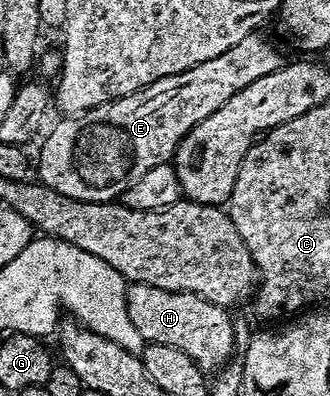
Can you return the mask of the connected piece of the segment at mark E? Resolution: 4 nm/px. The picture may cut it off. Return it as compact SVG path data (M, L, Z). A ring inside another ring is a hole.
M255 31L244 35L244 39L240 39L240 43L236 43L236 47L228 47L228 51L224 51L224 55L216 55L216 59L208 59L208 63L200 63L196 67L192 67L183 73L176 75L168 75L159 81L153 81L148 87L144 87L140 91L136 91L127 97L121 97L115 101L104 103L95 109L89 109L86 113L77 115L66 115L54 125L54 130L46 137L46 142L42 145L42 150L38 153L38 161L36 157L36 177L43 185L52 187L52 191L56 191L61 197L68 199L80 199L81 201L102 201L117 202L122 194L128 191L130 185L137 183L144 175L148 175L148 171L152 171L152 167L167 164L173 158L174 152L178 149L178 144L188 135L188 131L192 131L194 125L198 125L204 119L208 119L208 115L212 115L212 111L216 111L224 103L228 103L228 99L232 99L232 95L236 95L244 87L248 87L248 83L256 83L256 79L261 79L264 75L272 75L272 71L276 71L284 63L284 57L278 54L278 49L266 37L261 37L261 32Z

